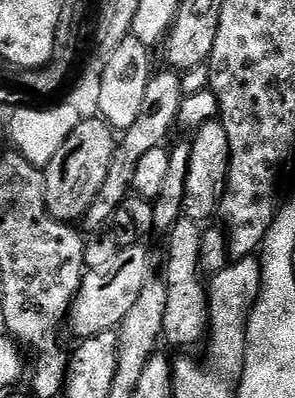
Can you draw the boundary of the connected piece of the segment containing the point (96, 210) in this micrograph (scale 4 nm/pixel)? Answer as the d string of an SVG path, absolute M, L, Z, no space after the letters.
M163 69L163 72L156 72L149 80L145 99L135 124L129 129L124 130L120 141L116 144L113 161L110 162L109 174L105 179L101 190L97 193L93 203L90 205L83 218L87 232L100 232L106 222L107 224L114 218L115 211L121 201L130 194L134 186L137 165L141 158L149 153L149 149L162 146L167 140L172 127L176 126L180 103L184 98L182 91L181 78L178 72L170 69Z

